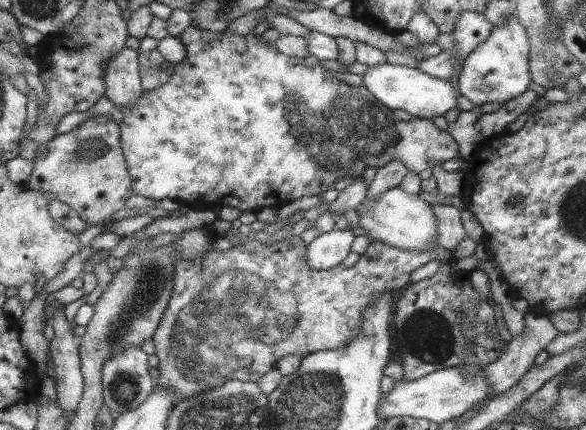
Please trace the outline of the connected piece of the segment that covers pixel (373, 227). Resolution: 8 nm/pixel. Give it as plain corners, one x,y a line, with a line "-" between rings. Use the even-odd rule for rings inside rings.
399,186
381,193
377,201
363,201
355,210
359,214
359,225
365,233
385,245
411,251
427,251
437,243
437,222
433,216
431,201
421,194
405,193

